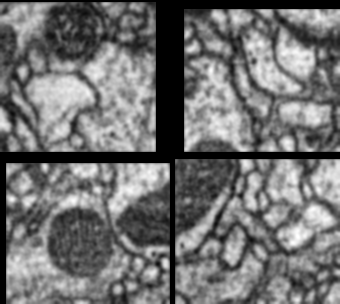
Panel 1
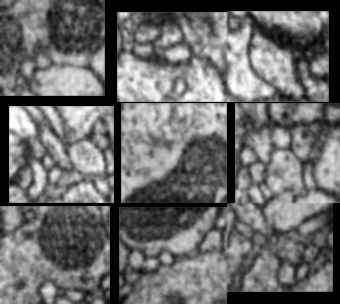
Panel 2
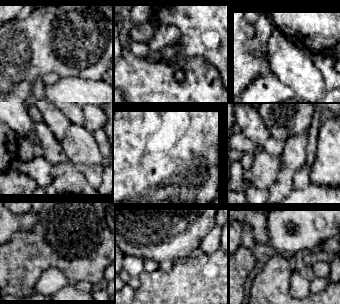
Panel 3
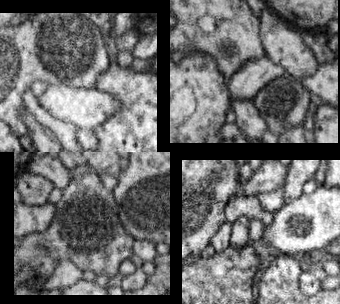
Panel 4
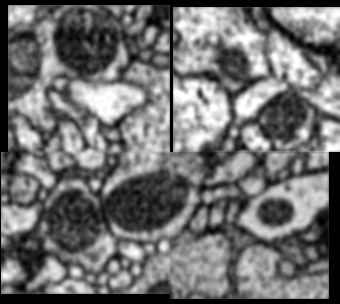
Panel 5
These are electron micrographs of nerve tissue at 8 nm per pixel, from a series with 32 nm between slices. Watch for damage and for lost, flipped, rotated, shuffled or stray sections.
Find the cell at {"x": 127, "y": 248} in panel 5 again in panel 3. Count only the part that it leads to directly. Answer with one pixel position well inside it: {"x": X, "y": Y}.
{"x": 134, "y": 266}

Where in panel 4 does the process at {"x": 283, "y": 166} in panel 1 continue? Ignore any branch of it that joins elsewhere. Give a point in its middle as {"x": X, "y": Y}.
{"x": 271, "y": 177}

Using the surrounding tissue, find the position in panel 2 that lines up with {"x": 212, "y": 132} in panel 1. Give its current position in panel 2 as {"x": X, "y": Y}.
{"x": 205, "y": 125}

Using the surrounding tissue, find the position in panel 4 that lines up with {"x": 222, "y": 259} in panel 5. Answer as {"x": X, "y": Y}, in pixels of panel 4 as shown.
{"x": 245, "y": 273}

